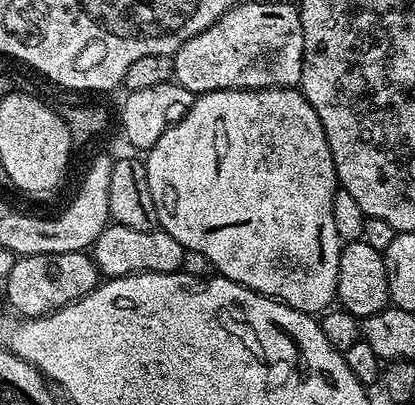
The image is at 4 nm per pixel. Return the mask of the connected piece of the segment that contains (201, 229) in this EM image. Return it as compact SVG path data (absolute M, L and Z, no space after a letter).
M299 88L291 89L223 89L210 91L197 96L195 103L186 111L186 115L178 123L174 123L147 150L146 179L150 179L150 195L154 195L154 207L159 228L164 229L184 249L202 251L206 259L210 259L213 270L219 276L230 279L250 291L272 297L292 309L297 309L309 315L320 315L336 301L336 284L338 283L338 259L342 242L338 231L334 231L334 211L332 200L338 188L334 159L330 155L330 147L326 143L326 135L322 131L322 123L310 107Z

